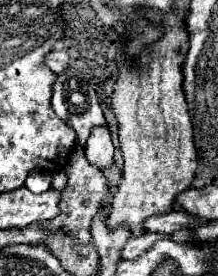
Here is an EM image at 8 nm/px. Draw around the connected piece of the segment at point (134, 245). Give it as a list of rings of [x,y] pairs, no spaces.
[[[146,233],[146,237],[130,237],[128,245],[124,245],[124,249],[122,249],[122,257],[124,259],[136,259],[146,249],[150,249],[156,241],[162,241],[162,239],[170,239],[172,241],[172,235],[166,235],[166,233]]]

